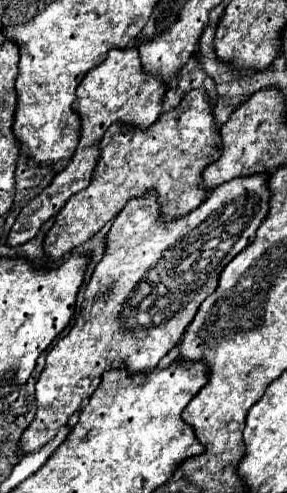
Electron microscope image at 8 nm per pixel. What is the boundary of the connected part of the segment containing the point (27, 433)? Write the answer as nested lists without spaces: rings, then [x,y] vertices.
[[[248,176],[248,178],[244,178],[244,180],[230,180],[228,184],[222,184],[220,188],[214,188],[214,190],[210,192],[210,196],[208,196],[196,210],[192,210],[188,216],[184,216],[184,218],[180,218],[180,220],[174,220],[174,222],[160,222],[160,220],[158,220],[158,202],[156,202],[156,196],[154,196],[154,194],[146,194],[146,196],[142,196],[142,198],[130,200],[130,202],[124,206],[124,210],[114,218],[114,222],[112,222],[112,226],[110,226],[110,230],[108,230],[104,256],[102,256],[102,260],[96,264],[96,268],[94,268],[94,272],[92,272],[92,278],[90,278],[90,282],[88,282],[88,286],[86,286],[86,292],[84,292],[84,314],[80,314],[80,318],[78,318],[76,324],[70,328],[70,332],[68,332],[64,338],[60,338],[60,340],[56,342],[56,346],[54,346],[54,348],[48,352],[48,356],[46,356],[46,366],[44,366],[44,370],[42,370],[38,382],[36,382],[36,416],[34,416],[32,424],[24,430],[24,434],[22,434],[20,440],[18,440],[18,456],[26,456],[26,454],[32,454],[32,452],[38,452],[38,450],[44,448],[48,442],[52,442],[54,436],[58,434],[58,430],[66,426],[68,418],[70,418],[70,416],[82,406],[82,402],[84,402],[86,398],[90,398],[90,394],[98,388],[98,384],[100,384],[100,374],[104,374],[104,372],[110,370],[110,368],[120,368],[120,366],[126,366],[126,370],[130,372],[130,376],[152,372],[152,370],[158,366],[160,358],[164,358],[164,356],[178,344],[184,328],[192,322],[192,318],[194,318],[198,306],[202,304],[202,300],[216,290],[218,276],[220,276],[224,264],[228,264],[228,260],[232,260],[232,256],[236,256],[238,252],[242,252],[244,246],[248,246],[248,244],[252,242],[252,238],[254,238],[254,234],[256,234],[256,228],[260,226],[260,222],[262,222],[262,218],[266,216],[266,210],[268,210],[268,186],[266,186],[266,182],[268,182],[268,176]]]

